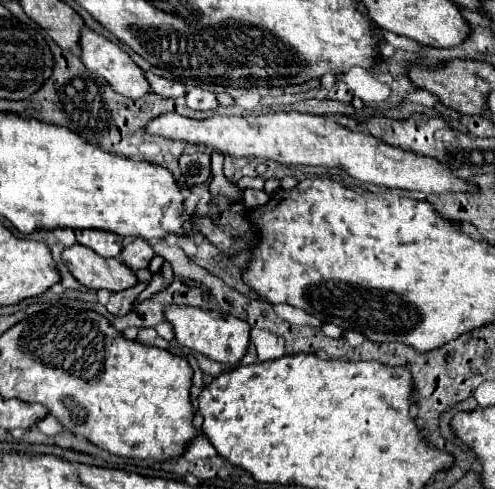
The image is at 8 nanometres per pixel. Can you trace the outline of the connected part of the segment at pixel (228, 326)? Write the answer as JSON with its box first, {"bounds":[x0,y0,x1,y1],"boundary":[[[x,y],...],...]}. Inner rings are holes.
{"bounds":[167,308,251,364],"boundary":[[[167,308],[167,320],[175,328],[175,340],[191,350],[205,354],[207,358],[223,364],[237,364],[249,346],[249,330],[251,326],[245,320],[235,316],[227,316],[223,312],[207,312],[201,308]]]}

